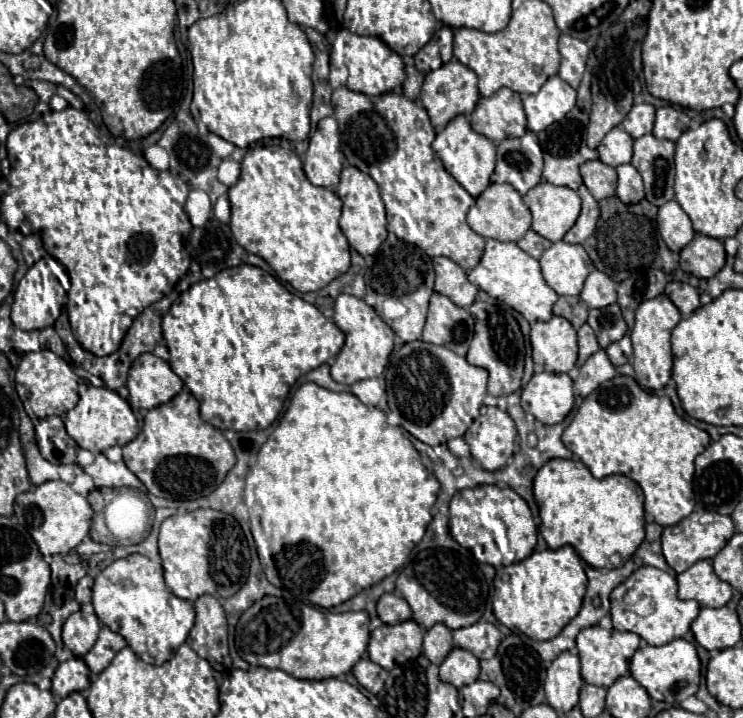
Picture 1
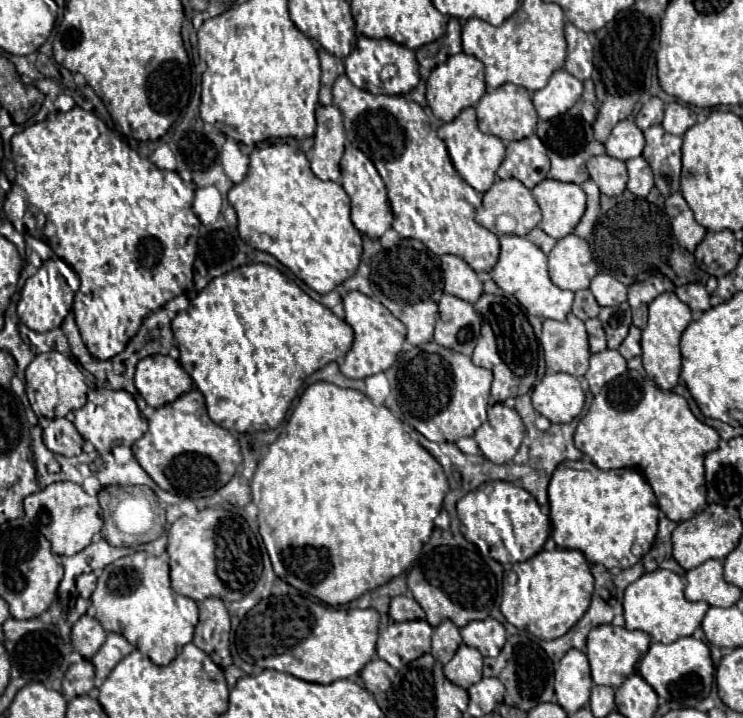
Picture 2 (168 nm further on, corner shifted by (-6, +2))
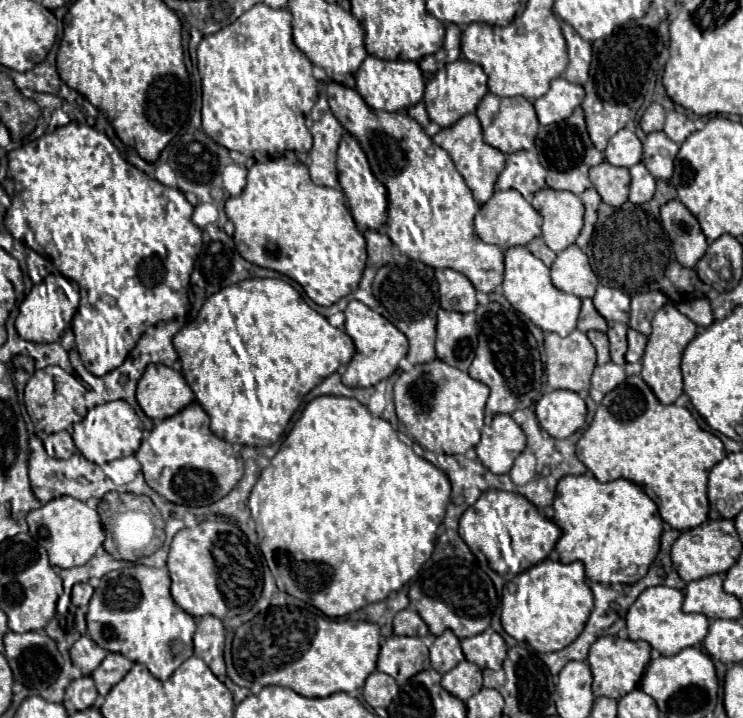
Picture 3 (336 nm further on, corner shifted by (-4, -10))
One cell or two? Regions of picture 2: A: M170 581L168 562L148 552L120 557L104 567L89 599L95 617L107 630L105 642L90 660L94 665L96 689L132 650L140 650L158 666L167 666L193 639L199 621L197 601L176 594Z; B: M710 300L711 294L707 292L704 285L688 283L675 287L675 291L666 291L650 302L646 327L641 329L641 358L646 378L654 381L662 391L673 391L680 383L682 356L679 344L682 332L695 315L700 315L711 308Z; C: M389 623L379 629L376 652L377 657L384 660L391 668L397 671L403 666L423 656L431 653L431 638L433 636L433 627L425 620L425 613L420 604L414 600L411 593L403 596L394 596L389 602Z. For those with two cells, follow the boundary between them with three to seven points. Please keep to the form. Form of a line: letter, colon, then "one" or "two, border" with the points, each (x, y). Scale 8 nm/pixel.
A: two, border (107, 633), (110, 631), (120, 633), (135, 648)
B: two, border (675, 291), (676, 295), (689, 307), (694, 315)
C: two, border (424, 619), (407, 620), (390, 620)

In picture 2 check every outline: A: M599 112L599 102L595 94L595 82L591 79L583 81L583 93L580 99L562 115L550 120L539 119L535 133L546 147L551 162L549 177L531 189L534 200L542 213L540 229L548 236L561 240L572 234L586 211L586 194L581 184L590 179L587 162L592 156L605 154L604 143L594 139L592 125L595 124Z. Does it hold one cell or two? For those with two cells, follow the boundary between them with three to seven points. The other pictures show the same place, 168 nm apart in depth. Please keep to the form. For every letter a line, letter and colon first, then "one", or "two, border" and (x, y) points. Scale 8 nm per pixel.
A: two, border (549, 177), (565, 182), (580, 185)

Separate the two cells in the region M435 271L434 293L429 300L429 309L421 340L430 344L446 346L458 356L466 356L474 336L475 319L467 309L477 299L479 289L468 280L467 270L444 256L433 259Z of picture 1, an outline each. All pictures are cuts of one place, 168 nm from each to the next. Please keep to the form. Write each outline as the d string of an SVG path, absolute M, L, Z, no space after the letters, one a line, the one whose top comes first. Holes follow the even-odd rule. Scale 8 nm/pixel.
M444 256L435 257L433 264L435 292L451 298L457 306L470 307L477 299L479 289L468 280L467 270Z
M434 291L421 340L446 346L458 356L466 356L474 336L475 319L472 313Z

